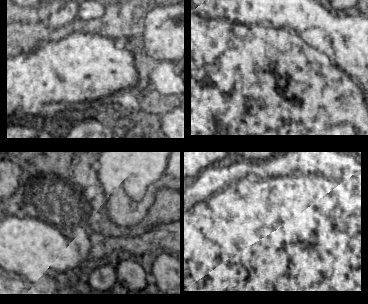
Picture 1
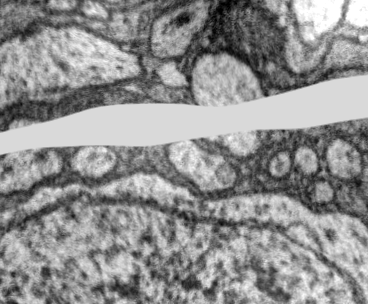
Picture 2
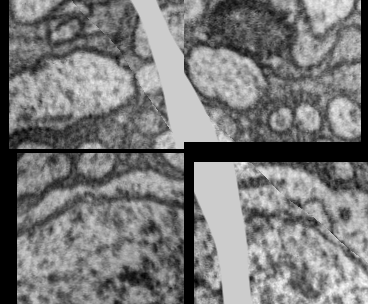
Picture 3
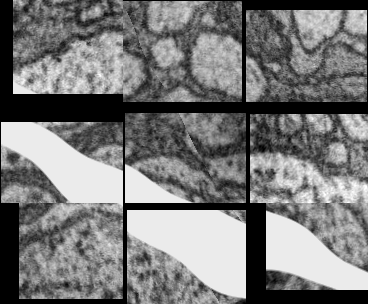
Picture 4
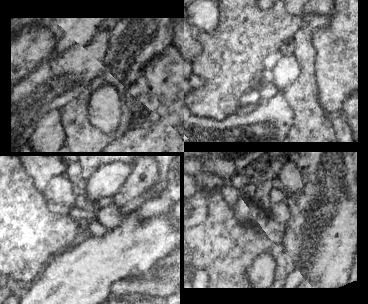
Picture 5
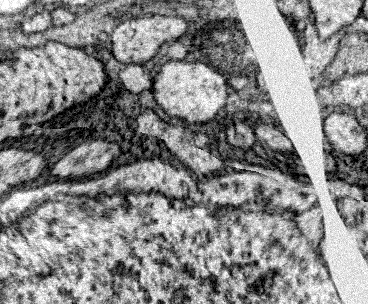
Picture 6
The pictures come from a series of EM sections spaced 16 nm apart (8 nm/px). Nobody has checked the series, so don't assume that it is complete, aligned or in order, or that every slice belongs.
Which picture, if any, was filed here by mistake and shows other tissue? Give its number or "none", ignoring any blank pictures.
5

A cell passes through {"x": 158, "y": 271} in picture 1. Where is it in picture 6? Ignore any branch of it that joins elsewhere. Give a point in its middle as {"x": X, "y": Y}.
{"x": 349, "y": 138}

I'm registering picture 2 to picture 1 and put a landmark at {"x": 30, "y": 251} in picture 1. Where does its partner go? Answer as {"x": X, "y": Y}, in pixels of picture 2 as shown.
{"x": 227, "y": 96}

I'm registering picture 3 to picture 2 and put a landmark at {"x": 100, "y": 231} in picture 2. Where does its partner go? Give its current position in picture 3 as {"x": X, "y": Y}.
{"x": 105, "y": 228}

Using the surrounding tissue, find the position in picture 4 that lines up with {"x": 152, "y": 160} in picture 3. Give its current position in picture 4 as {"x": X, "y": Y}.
{"x": 175, "y": 147}

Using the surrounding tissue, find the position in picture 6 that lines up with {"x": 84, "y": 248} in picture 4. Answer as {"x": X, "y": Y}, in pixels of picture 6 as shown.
{"x": 58, "y": 235}

